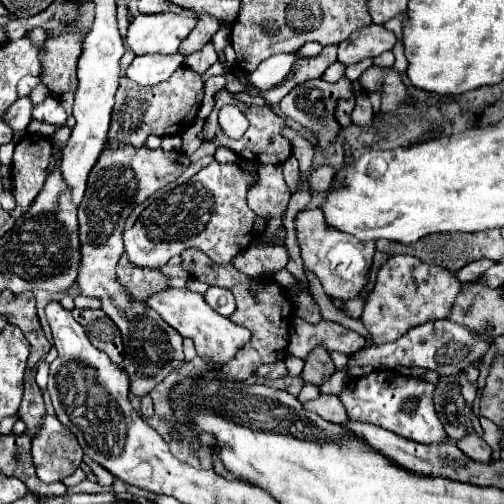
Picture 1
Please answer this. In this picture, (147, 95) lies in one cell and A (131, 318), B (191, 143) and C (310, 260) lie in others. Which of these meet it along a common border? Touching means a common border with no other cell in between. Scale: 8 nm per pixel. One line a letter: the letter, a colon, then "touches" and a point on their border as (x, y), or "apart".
A: touches (124, 146)
B: touches (190, 126)
C: apart

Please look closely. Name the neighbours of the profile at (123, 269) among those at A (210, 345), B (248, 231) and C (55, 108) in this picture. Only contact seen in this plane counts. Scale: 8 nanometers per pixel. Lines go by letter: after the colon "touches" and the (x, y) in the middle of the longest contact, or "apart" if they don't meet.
A: touches (155, 292)
B: touches (139, 265)
C: apart

